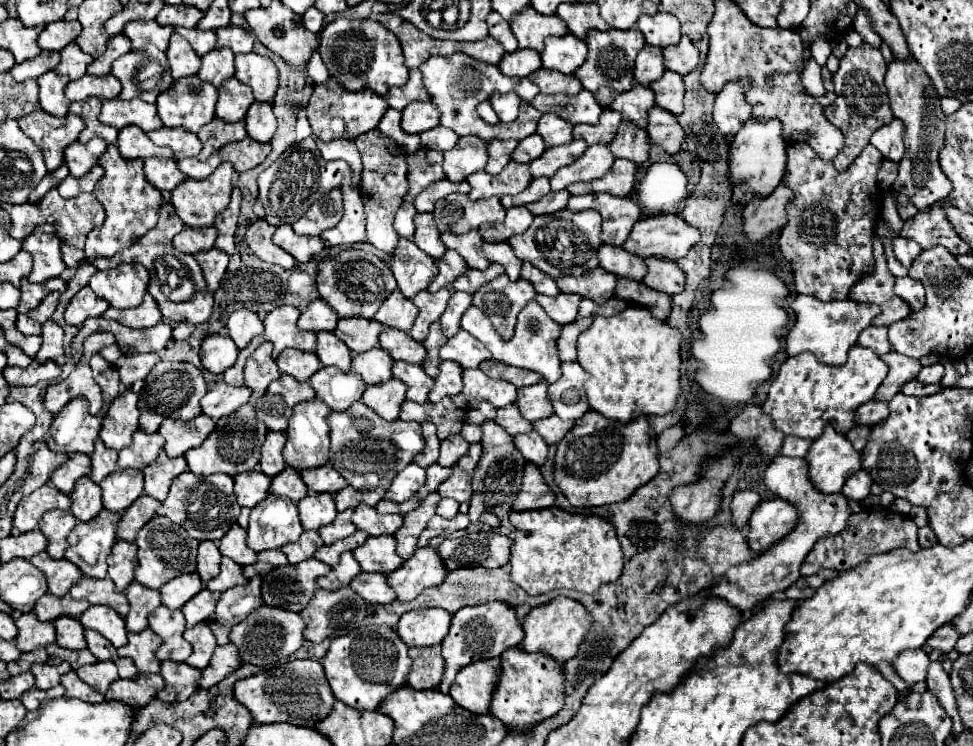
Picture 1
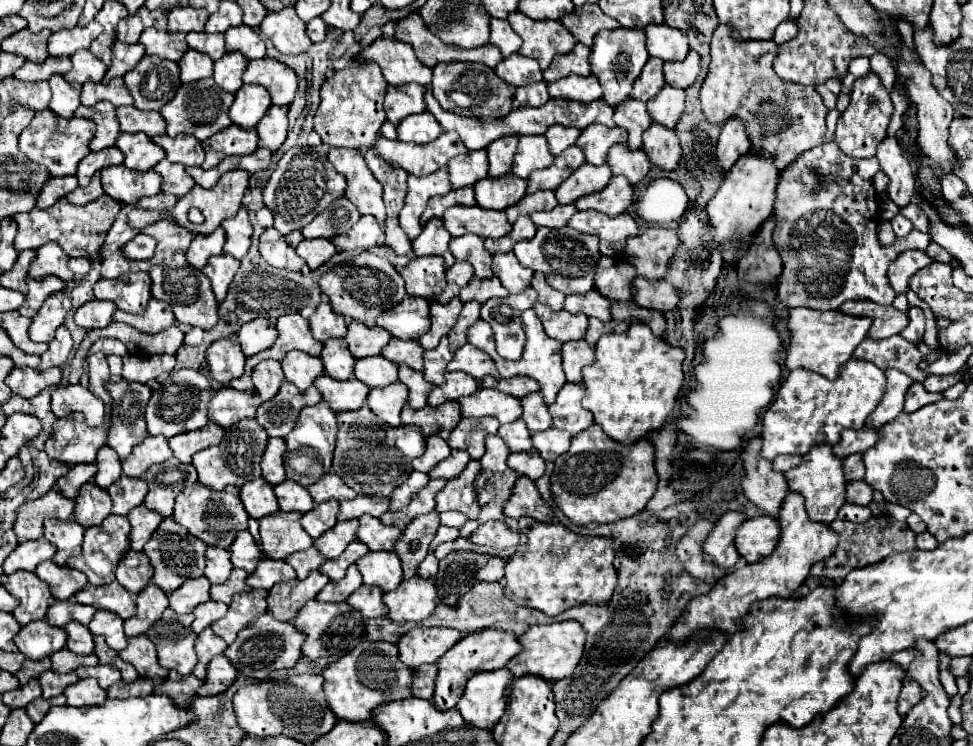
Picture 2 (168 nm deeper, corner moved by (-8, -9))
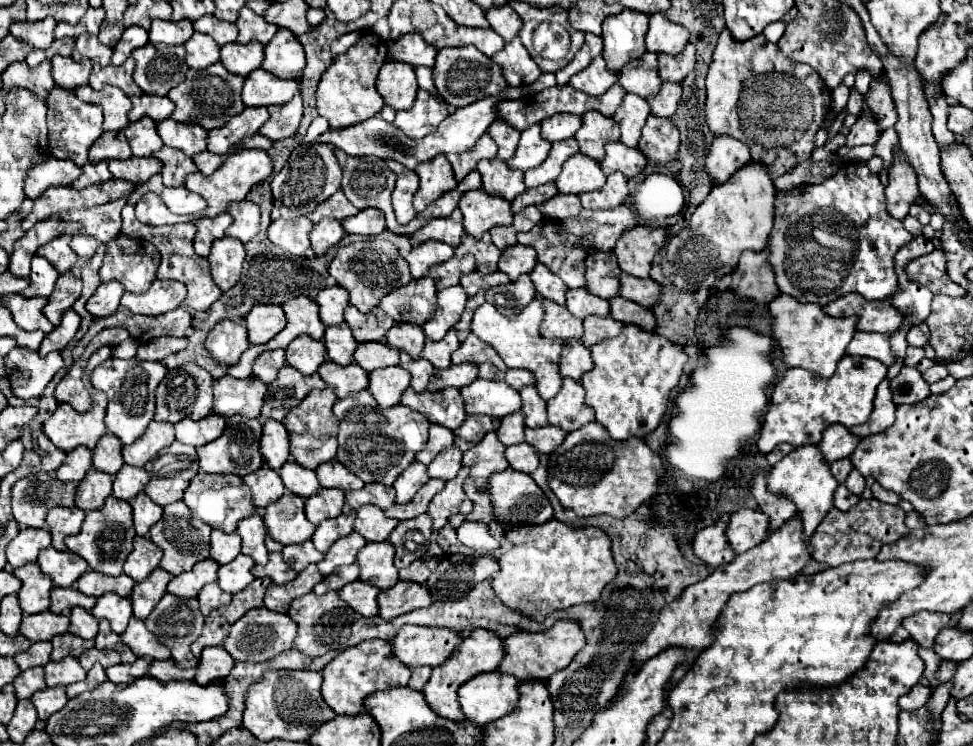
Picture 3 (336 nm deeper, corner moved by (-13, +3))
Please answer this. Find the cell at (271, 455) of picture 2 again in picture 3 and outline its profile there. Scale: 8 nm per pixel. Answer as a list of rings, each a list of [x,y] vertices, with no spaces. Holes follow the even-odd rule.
[[[264,421],[262,439],[260,439],[260,451],[264,455],[264,461],[270,469],[280,471],[280,467],[290,459],[290,437],[282,423],[278,421]]]

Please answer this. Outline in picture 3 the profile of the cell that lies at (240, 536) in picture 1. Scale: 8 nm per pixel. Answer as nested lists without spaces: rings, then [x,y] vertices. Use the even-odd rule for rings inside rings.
[[[260,515],[246,517],[238,523],[238,535],[242,537],[242,553],[252,557],[258,565],[266,565],[268,561],[268,551],[264,545],[266,537],[266,527]]]

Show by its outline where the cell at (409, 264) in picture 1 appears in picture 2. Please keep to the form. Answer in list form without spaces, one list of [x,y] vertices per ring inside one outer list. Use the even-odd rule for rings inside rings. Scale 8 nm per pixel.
[[[437,255],[429,257],[413,257],[401,271],[405,279],[407,295],[419,295],[433,299],[435,293],[441,293],[447,285],[445,281],[445,261]]]

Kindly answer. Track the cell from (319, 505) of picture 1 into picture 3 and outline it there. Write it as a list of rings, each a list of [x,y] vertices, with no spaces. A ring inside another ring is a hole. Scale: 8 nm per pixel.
[[[320,489],[314,497],[306,499],[306,517],[310,523],[318,525],[324,519],[338,517],[344,505],[344,491],[340,489]]]

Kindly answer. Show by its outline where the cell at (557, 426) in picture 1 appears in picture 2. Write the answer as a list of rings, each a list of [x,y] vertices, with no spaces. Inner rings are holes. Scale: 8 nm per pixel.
[[[547,429],[533,435],[533,451],[537,451],[545,461],[555,461],[571,445],[571,435],[559,429]]]

